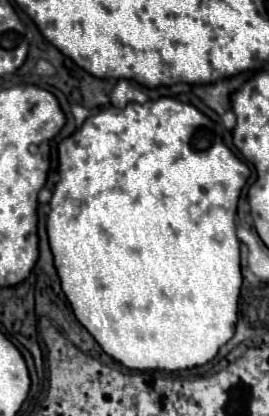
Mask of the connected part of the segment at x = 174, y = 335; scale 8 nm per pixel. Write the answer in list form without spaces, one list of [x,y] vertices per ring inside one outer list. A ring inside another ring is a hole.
[[[162,97],[158,101],[148,101],[144,105],[140,103],[128,103],[126,107],[104,107],[100,109],[98,113],[90,115],[84,125],[72,133],[70,137],[62,139],[60,145],[58,145],[58,175],[60,175],[60,181],[56,183],[54,187],[54,193],[52,193],[52,199],[50,199],[50,213],[48,213],[48,219],[46,219],[46,231],[48,231],[48,241],[50,241],[50,249],[52,249],[52,255],[54,255],[54,267],[56,267],[56,273],[60,277],[60,283],[62,283],[62,291],[66,295],[66,299],[70,301],[72,305],[72,311],[76,315],[76,319],[86,327],[86,331],[98,341],[98,345],[104,349],[104,353],[108,353],[110,357],[114,357],[116,361],[120,361],[124,367],[128,369],[134,369],[134,371],[148,371],[148,369],[162,369],[162,371],[182,371],[182,369],[192,369],[192,367],[198,367],[198,365],[204,365],[208,363],[210,359],[216,357],[218,349],[232,339],[234,335],[234,325],[236,325],[236,319],[238,319],[238,297],[240,297],[240,285],[242,285],[242,275],[240,275],[240,241],[236,237],[236,225],[234,225],[234,217],[236,217],[236,205],[238,205],[238,195],[250,175],[250,169],[244,161],[240,161],[224,143],[222,139],[218,137],[218,133],[214,131],[214,123],[204,115],[200,113],[194,105],[188,105],[188,103],[182,103],[178,99],[172,99],[172,97]]]

